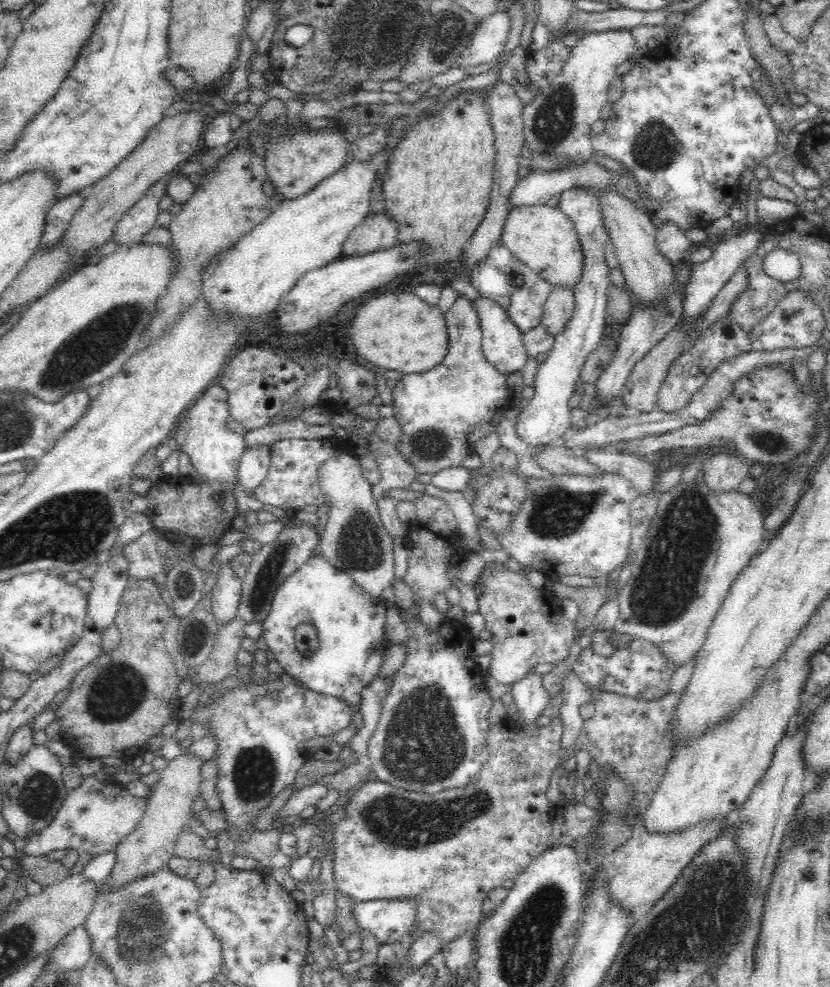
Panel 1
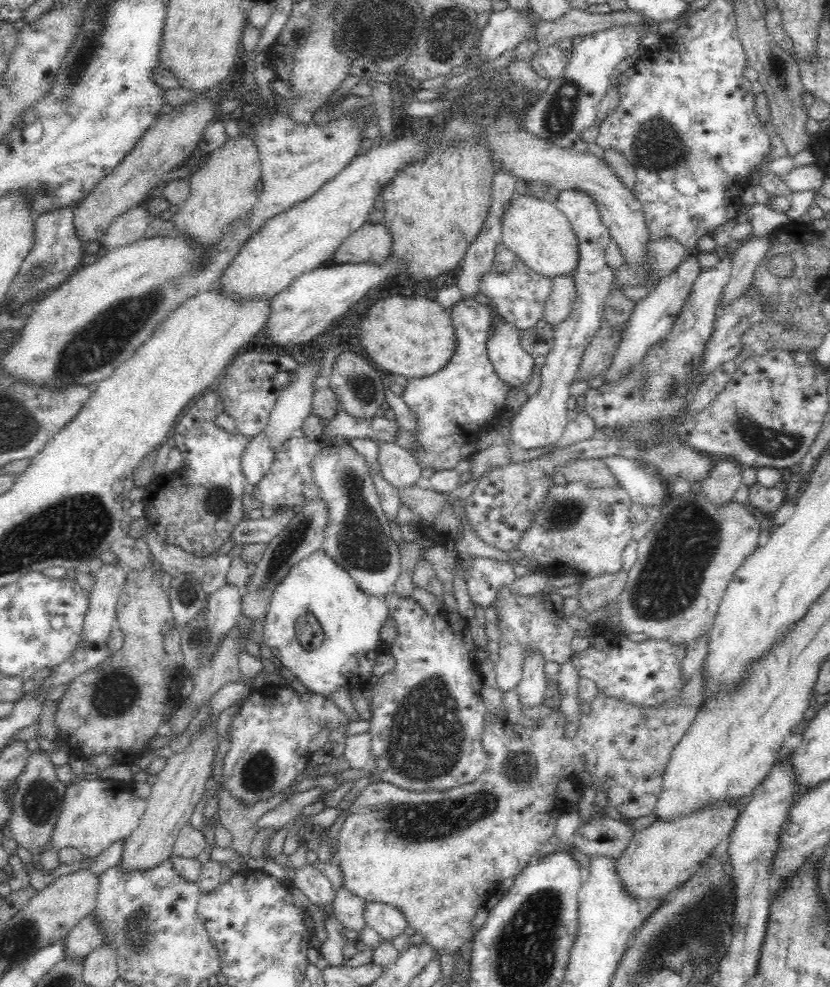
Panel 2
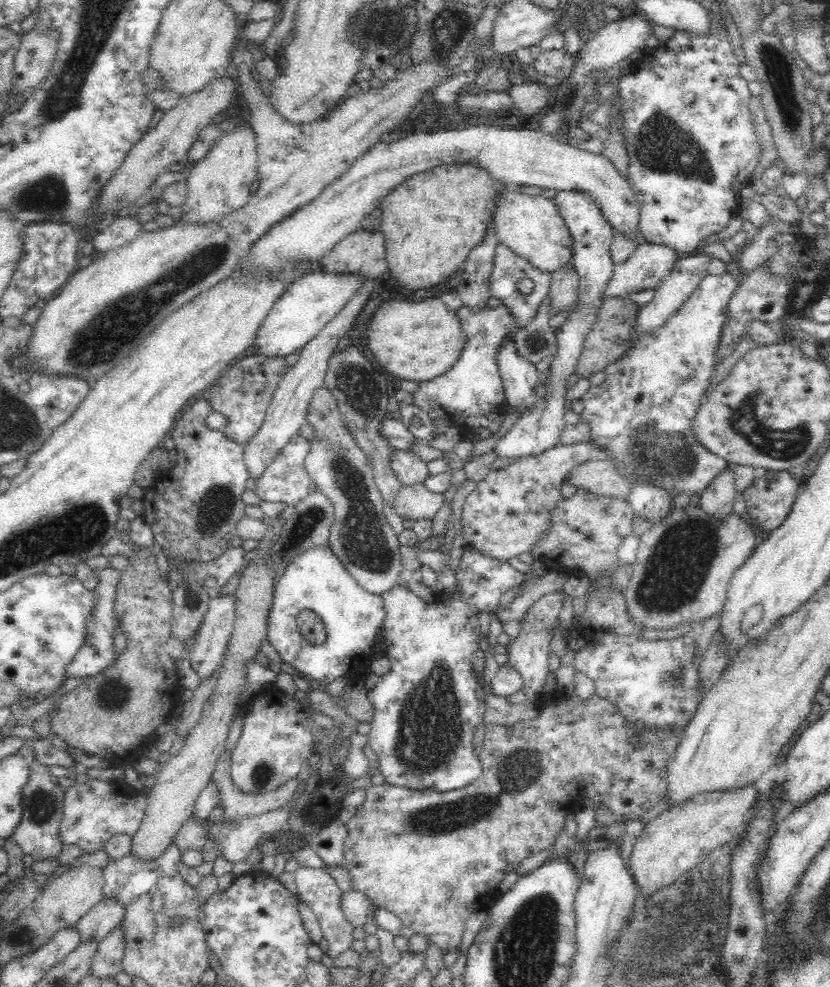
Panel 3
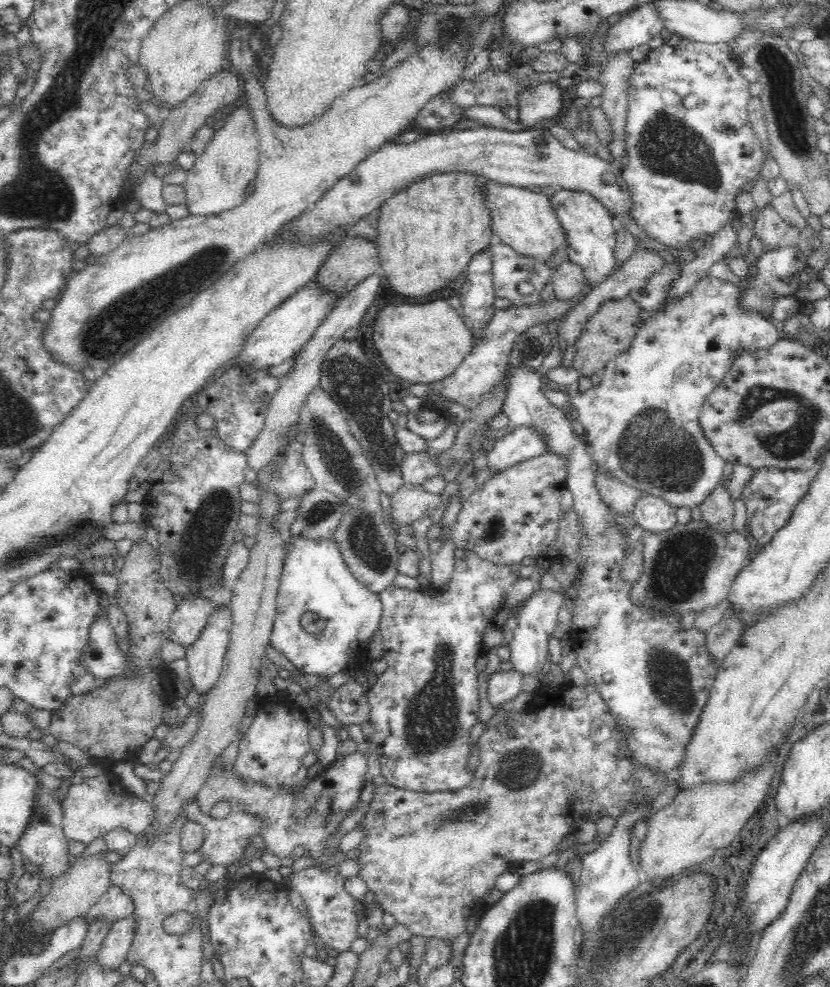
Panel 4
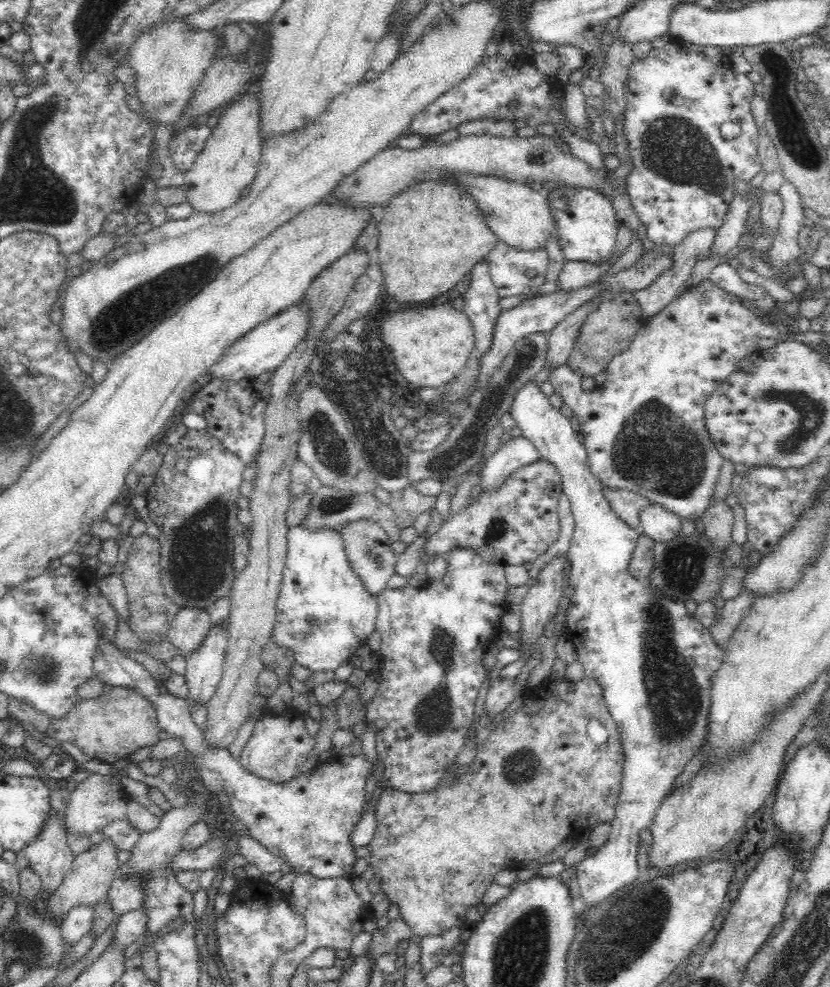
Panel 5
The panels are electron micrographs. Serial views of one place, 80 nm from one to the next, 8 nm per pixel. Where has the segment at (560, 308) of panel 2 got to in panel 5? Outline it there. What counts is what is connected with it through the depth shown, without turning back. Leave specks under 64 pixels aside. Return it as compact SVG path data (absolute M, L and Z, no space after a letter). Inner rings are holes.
M613 256L600 266L578 261L566 261L557 278L557 289L561 292L574 292L590 287L600 274L604 274L618 256Z

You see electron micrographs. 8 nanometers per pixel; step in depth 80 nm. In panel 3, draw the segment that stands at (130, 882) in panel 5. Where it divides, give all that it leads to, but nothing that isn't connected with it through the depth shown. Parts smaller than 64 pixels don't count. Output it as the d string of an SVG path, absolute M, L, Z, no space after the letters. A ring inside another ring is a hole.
M104 897L96 906L93 906L75 924L78 931L78 944L84 941L99 943L124 916L124 907L112 897Z

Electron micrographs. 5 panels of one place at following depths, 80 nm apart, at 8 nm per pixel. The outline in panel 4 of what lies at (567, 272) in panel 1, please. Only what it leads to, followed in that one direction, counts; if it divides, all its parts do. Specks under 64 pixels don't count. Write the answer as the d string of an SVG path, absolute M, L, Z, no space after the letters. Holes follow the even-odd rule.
M485 179L487 207L490 209L491 229L496 241L506 244L518 254L532 257L546 265L556 251L567 250L564 227L552 206L550 196L536 190L503 185Z

